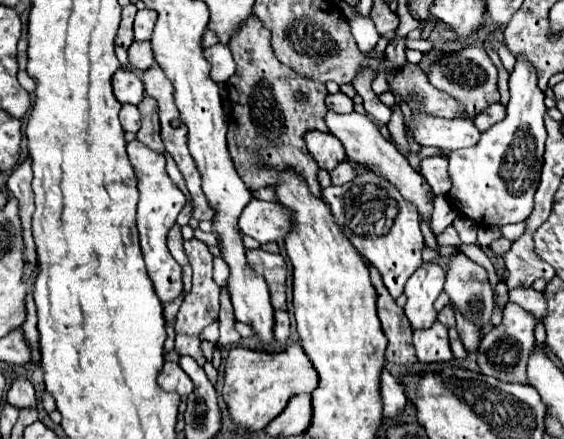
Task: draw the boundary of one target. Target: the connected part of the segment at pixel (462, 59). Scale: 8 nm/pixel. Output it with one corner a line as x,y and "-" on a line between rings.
470,45
470,47
464,47
460,51
440,55
440,59
430,65
426,75
428,75
428,81
436,89
448,93
452,99
462,103
462,107
464,107
462,119
466,119
466,117
472,119
474,115
482,113
488,105
500,101
500,93
498,93
498,87
496,87
496,83
498,83
496,67
488,59
486,51
480,49
478,45

